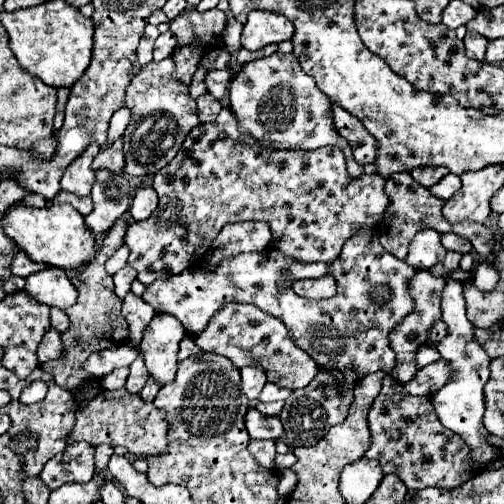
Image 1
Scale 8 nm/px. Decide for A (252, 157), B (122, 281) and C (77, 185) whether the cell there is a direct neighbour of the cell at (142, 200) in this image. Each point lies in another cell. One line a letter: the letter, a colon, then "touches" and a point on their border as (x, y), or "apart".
A: touches (155, 208)
B: apart
C: apart

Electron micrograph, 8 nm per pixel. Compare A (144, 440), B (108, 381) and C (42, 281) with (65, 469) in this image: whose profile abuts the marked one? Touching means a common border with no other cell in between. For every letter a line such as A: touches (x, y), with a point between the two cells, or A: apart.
A: touches (83, 441)
B: apart
C: apart

